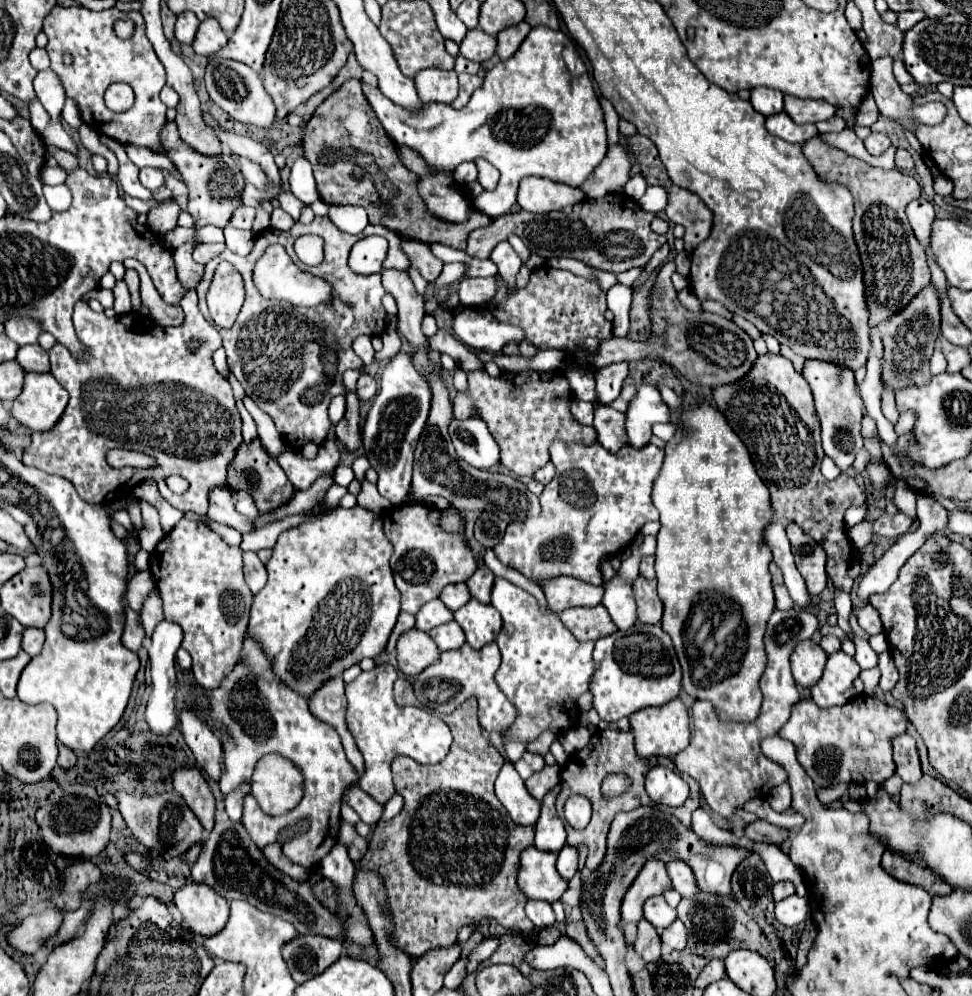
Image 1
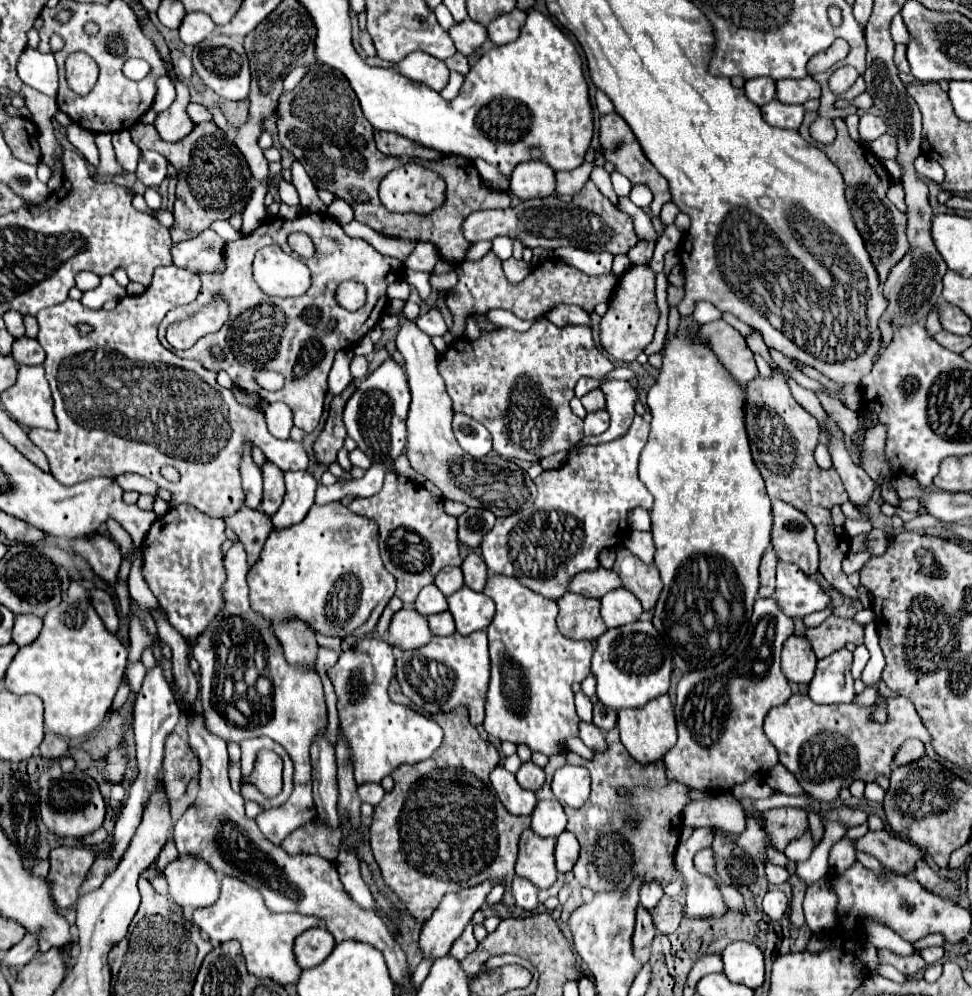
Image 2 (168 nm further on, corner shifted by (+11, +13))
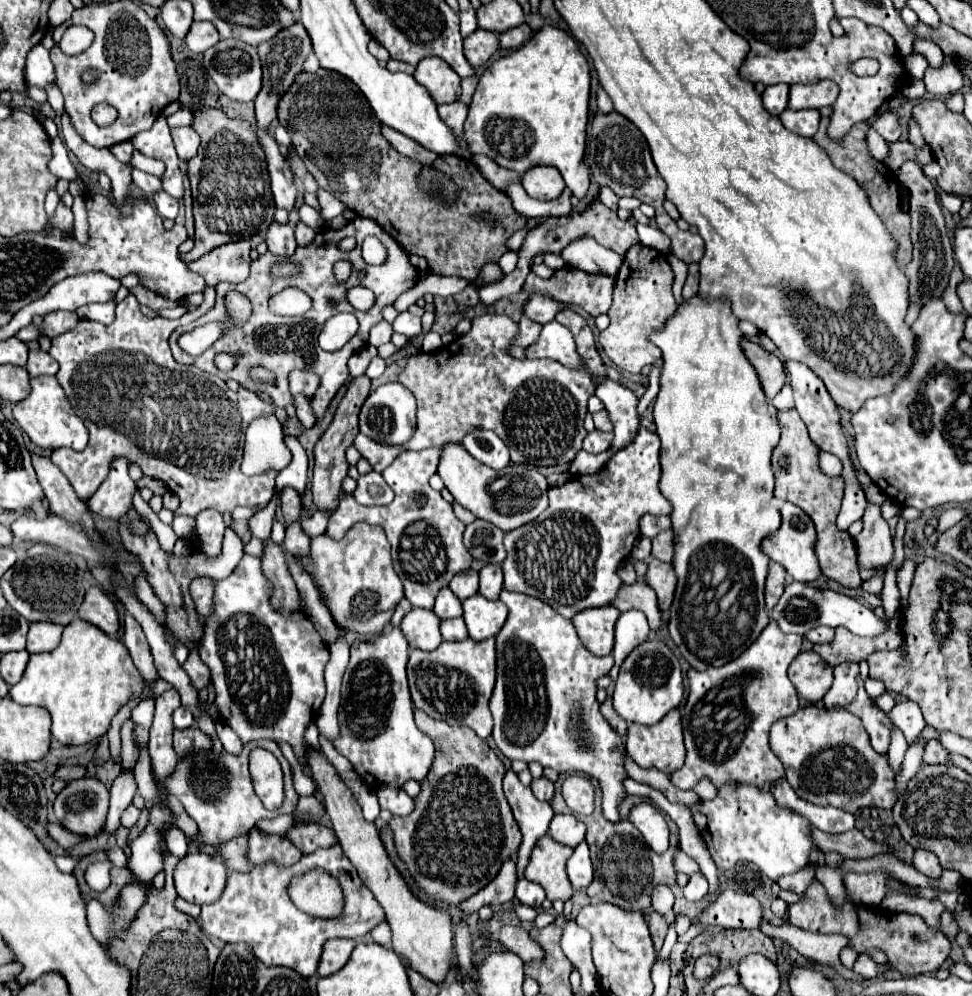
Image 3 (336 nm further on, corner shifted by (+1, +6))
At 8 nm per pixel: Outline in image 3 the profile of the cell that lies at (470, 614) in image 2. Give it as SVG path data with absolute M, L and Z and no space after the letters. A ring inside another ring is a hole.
M477 593L463 601L463 619L467 623L469 637L473 641L483 641L501 631L507 619L507 607L501 601L489 601Z

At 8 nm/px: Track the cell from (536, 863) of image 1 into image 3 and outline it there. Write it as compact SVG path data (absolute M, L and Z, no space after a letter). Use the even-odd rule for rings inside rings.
M543 835L533 847L531 859L525 867L525 879L539 883L545 889L549 901L567 901L573 893L573 887L565 873L565 863L571 853L571 847L555 843L549 835Z

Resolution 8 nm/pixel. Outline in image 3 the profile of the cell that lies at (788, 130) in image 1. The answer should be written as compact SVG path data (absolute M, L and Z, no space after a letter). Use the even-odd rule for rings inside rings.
M787 109L783 111L781 117L781 123L793 131L793 133L799 133L803 137L813 137L819 129L819 111L817 109L801 109L801 111L793 111L793 109Z

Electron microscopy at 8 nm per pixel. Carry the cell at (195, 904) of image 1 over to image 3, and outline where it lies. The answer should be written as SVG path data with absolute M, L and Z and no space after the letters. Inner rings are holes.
M195 851L177 863L173 879L179 897L203 905L219 899L227 881L227 869L217 857Z

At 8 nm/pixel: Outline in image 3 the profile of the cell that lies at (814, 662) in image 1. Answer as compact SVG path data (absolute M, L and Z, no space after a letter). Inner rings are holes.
M815 651L799 653L789 665L789 679L803 699L815 703L829 691L833 683L833 667L827 665Z

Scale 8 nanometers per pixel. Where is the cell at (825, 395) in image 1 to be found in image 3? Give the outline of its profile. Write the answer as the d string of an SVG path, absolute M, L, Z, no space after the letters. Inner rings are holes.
M867 505L863 515L863 531L855 537L859 563L865 569L885 571L893 561L893 537L887 521L881 517L879 505Z

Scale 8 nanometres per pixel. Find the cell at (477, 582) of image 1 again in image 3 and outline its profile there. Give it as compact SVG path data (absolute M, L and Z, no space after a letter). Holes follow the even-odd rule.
M485 565L479 571L479 593L491 601L499 599L499 593L503 589L503 571L501 565Z

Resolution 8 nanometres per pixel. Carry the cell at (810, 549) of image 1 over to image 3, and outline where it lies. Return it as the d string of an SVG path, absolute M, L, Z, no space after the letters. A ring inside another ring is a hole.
M791 503L781 505L779 511L781 511L781 527L773 535L769 535L761 541L761 551L771 561L783 565L791 579L803 581L803 583L815 581L821 575L821 571L819 571L819 563L815 559L815 527L813 527L813 521L797 505L791 505Z

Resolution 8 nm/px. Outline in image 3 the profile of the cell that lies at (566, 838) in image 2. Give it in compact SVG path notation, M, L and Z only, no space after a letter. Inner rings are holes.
M579 843L573 851L573 855L567 861L567 875L573 885L573 889L587 889L593 881L593 865L589 857L587 843Z

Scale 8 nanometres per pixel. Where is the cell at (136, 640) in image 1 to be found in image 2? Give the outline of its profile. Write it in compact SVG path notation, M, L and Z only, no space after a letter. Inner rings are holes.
M93 588L93 590L91 590L91 600L93 600L93 606L95 606L99 618L101 618L103 624L107 626L107 630L115 634L115 632L119 630L121 620L119 620L119 614L117 614L113 596L111 596L109 592L105 592L105 590Z

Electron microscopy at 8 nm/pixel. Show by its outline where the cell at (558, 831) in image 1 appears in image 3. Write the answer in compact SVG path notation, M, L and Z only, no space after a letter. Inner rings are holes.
M555 815L549 827L549 835L567 847L577 847L585 839L585 823L573 815Z

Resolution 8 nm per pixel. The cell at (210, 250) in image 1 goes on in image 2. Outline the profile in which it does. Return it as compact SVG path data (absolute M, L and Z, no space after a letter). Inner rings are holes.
M205 230L199 236L174 244L171 248L173 264L191 272L223 270L223 244L213 230Z

